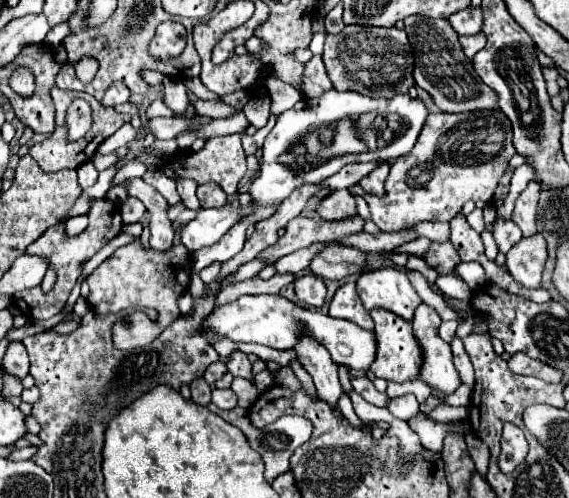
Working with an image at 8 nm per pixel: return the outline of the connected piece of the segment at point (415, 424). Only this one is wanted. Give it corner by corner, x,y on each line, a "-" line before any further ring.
417,414
415,418
409,420
409,426
419,434
421,438
421,444
431,450
431,452
441,452
443,448
443,438
447,434
447,430
451,428
449,424
439,424
439,422
433,422
429,418
425,418
423,414

